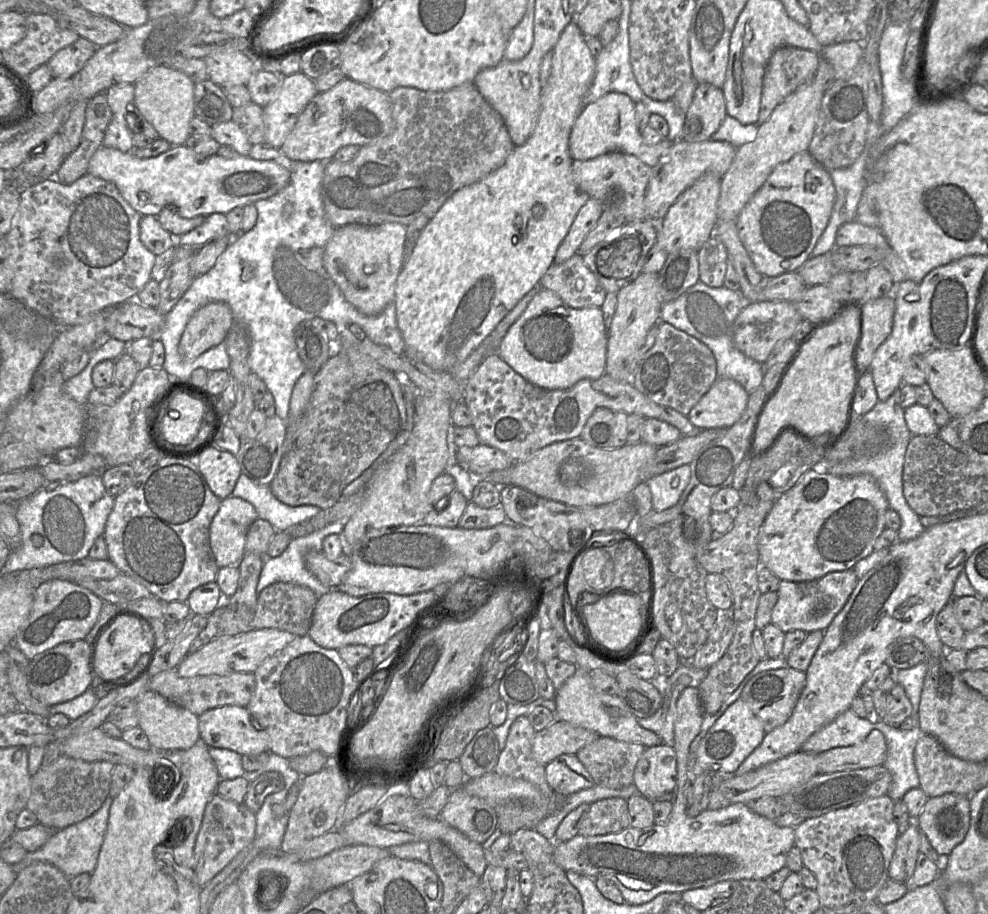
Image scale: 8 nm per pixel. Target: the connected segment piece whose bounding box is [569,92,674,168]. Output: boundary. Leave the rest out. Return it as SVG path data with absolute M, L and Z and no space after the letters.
M609 92L597 101L584 105L569 136L569 153L573 160L589 160L609 152L622 152L639 158L653 168L674 142L663 138L655 145L647 145L636 123L636 103L626 94Z

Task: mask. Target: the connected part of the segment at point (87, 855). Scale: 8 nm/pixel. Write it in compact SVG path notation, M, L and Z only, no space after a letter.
M108 795L94 814L64 829L54 831L51 838L41 848L36 851L27 852L19 863L11 865L15 873L18 874L33 862L43 861L56 866L70 881L81 873L92 874L97 866L113 800L114 798Z

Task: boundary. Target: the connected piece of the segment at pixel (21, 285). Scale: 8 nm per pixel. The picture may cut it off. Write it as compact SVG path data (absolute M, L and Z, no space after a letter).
M86 173L70 185L61 184L54 177L45 179L20 190L20 194L18 212L13 219L11 230L5 235L7 250L1 262L10 271L10 291L4 294L12 296L41 317L53 321L60 329L86 323L106 308L115 308L125 301L136 300L137 294L152 279L157 257L141 242L140 221L143 216L129 205L114 183Z

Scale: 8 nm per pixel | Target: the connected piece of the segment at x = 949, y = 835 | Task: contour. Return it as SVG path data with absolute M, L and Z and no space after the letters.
M947 793L928 798L916 822L939 855L949 855L970 826L970 797Z

